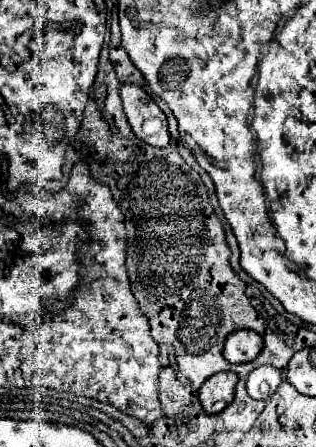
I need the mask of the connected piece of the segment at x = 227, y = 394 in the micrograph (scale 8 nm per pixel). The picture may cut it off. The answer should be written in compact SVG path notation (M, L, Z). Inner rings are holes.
M220 372L220 374L214 374L210 376L202 388L200 388L200 402L204 406L206 412L212 412L212 404L216 400L226 400L228 404L232 402L234 398L234 388L238 384L238 376L234 372Z

